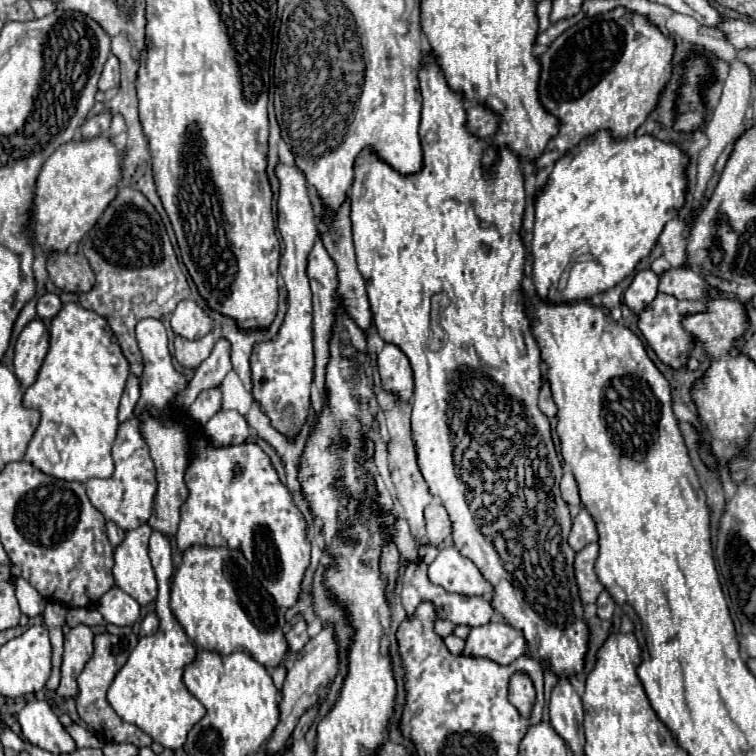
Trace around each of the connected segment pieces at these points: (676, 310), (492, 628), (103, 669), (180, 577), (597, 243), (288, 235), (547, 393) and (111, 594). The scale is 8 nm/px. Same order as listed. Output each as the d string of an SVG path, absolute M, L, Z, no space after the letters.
M659 294L653 304L639 316L639 330L643 332L643 336L647 338L647 344L653 348L653 352L657 354L657 358L671 366L673 370L685 370L691 350L695 348L695 336L683 326L683 318L687 314L699 314L707 310L707 306L703 302L691 302L691 300L677 300L675 296L669 294Z
M495 620L485 626L471 628L463 654L489 658L501 666L507 666L525 654L525 638L519 630Z
M101 632L101 634L95 636L93 644L95 644L95 652L93 652L91 660L85 664L83 672L77 678L77 686L79 686L77 712L79 712L81 720L89 726L89 730L99 734L105 742L129 742L129 744L135 744L135 746L151 746L153 740L143 730L139 730L135 724L127 724L125 720L121 720L105 698L107 688L111 686L115 674L119 672L119 668L127 660L127 654L123 654L123 650L119 646L119 636L109 634L109 632Z
M227 546L187 548L171 580L171 610L187 636L201 650L215 650L219 654L241 650L251 654L267 668L285 662L285 610L275 604L271 594L267 594L267 590L255 578L251 564L241 550Z
M599 130L593 136L583 138L573 150L569 150L555 164L553 172L549 174L547 184L535 198L535 226L533 226L533 240L531 240L531 256L533 256L533 284L539 298L545 302L579 302L597 292L609 290L615 284L619 284L623 278L627 278L637 268L637 264L651 254L665 224L673 220L677 212L683 208L685 194L687 194L687 166L689 166L689 156L677 144L667 144L651 134L631 136L631 138L613 138L609 130Z
M285 162L275 166L275 176L279 180L279 200L277 200L277 228L283 236L285 252L281 256L279 274L285 280L289 300L287 300L287 316L279 330L279 334L255 346L255 354L251 358L253 370L253 396L271 418L273 428L281 434L293 436L297 428L303 424L309 408L309 384L313 378L313 330L311 330L311 290L309 278L305 274L307 256L317 238L315 212L311 206L311 196L307 190L305 176Z
M547 382L541 386L539 408L541 408L541 412L543 412L547 418L555 418L555 414L557 414L557 406L555 406L555 402L553 402L553 398L551 398L551 390L549 390L549 384L547 384Z
M117 586L99 598L97 610L101 612L103 620L113 626L133 626L141 616L139 602Z

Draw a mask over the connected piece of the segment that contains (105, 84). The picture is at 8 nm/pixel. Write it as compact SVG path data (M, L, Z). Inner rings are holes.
M111 54L105 68L103 68L103 74L99 80L99 90L107 92L107 90L117 88L117 86L119 86L119 60Z

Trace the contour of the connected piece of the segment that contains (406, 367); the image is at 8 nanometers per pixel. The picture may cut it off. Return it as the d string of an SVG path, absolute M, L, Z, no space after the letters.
M385 344L383 352L377 356L377 366L383 390L409 402L413 396L413 372L407 356L397 346Z

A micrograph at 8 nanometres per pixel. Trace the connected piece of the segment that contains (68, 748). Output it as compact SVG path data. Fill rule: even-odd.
M33 698L17 714L23 736L43 750L53 754L69 754L75 750L75 742L65 732L59 718L53 714L51 706L43 698Z

